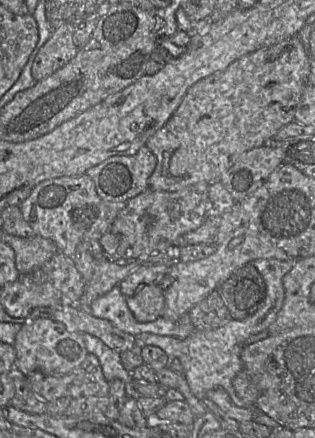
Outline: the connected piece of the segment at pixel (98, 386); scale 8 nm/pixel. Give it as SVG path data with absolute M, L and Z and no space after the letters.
M87 353L83 362L67 374L51 376L32 372L26 379L32 392L45 402L60 397L107 396L109 392L109 383L99 360L91 353Z

